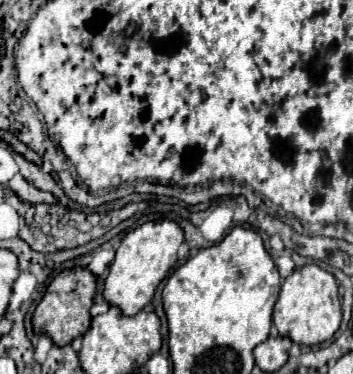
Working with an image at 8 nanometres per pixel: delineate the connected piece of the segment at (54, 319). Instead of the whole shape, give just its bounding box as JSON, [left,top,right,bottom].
[32,267,96,345]

